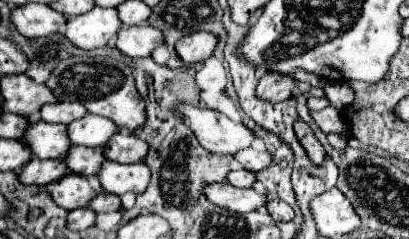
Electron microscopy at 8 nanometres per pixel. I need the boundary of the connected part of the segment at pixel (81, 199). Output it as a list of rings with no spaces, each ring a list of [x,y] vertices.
[[[68,173],[62,179],[46,185],[46,191],[58,207],[72,211],[72,209],[86,207],[90,199],[102,193],[102,187],[100,187],[98,177],[84,177],[84,175]]]

